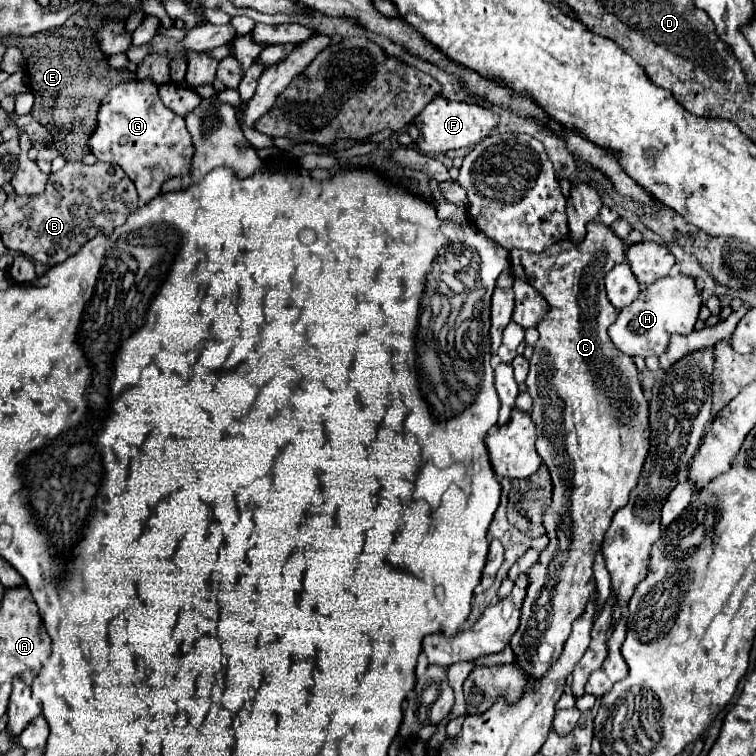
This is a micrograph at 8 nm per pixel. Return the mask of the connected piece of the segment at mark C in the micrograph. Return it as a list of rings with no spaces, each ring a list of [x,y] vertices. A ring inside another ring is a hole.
[[[589,221],[587,223],[587,233],[585,237],[579,241],[579,243],[573,243],[569,237],[563,237],[561,241],[557,241],[557,245],[551,245],[549,249],[541,251],[541,253],[529,253],[529,251],[521,251],[519,253],[519,259],[521,259],[521,267],[523,267],[523,277],[541,293],[541,297],[547,301],[549,309],[543,316],[541,322],[537,325],[537,331],[539,331],[539,341],[535,343],[533,347],[533,355],[529,359],[529,375],[527,375],[527,391],[529,395],[533,397],[533,409],[531,409],[531,419],[535,423],[535,429],[537,429],[537,453],[543,461],[543,465],[549,469],[549,475],[551,475],[551,483],[553,483],[553,503],[551,507],[545,511],[543,515],[543,527],[547,531],[547,537],[549,537],[549,545],[541,551],[537,563],[527,571],[529,573],[529,587],[527,587],[527,597],[525,597],[525,603],[523,603],[523,613],[521,613],[521,625],[519,629],[515,631],[515,635],[511,637],[511,647],[515,651],[515,657],[517,657],[517,663],[521,665],[521,669],[529,675],[529,679],[539,679],[549,667],[551,663],[561,655],[563,651],[563,645],[565,645],[565,639],[569,637],[571,633],[571,625],[573,621],[585,611],[585,605],[595,589],[595,577],[593,577],[593,559],[595,559],[595,553],[601,549],[601,543],[603,543],[603,535],[605,531],[609,529],[611,525],[611,519],[613,519],[613,513],[625,505],[625,501],[629,499],[629,491],[633,489],[633,485],[637,485],[637,477],[641,473],[641,465],[645,463],[645,457],[647,457],[647,451],[649,451],[649,403],[641,391],[641,383],[639,383],[639,371],[635,369],[635,363],[629,355],[621,353],[619,349],[615,349],[615,345],[609,341],[609,335],[607,335],[607,327],[615,321],[617,317],[617,311],[613,309],[613,305],[609,305],[609,299],[605,297],[605,285],[603,285],[603,277],[619,263],[625,263],[625,243],[613,233],[611,227],[603,225],[601,221]]]

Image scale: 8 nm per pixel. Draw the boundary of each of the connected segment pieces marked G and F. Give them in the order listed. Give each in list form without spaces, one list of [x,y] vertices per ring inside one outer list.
[[[151,79],[122,83],[103,97],[97,127],[87,139],[87,147],[99,161],[121,165],[135,183],[141,203],[157,197],[167,177],[189,173],[195,155],[185,121],[161,103],[157,85]]]
[[[435,97],[417,115],[417,125],[421,131],[421,135],[417,139],[417,147],[423,153],[435,155],[435,153],[445,153],[449,149],[477,145],[481,139],[485,139],[499,125],[499,115],[493,109],[481,107],[477,103],[463,103],[463,101],[449,101],[445,97]]]

